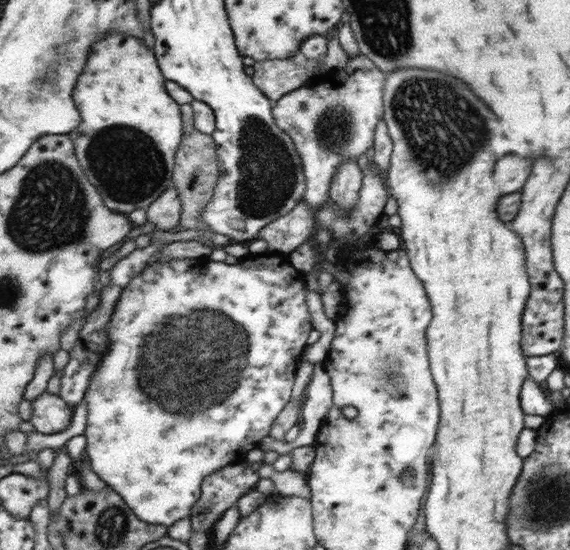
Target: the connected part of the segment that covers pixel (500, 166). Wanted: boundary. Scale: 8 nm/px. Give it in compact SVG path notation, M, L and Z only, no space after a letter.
M504 156L496 162L494 168L494 182L498 186L498 190L502 195L518 193L525 186L526 178L531 173L534 158L532 160L522 160L518 162L518 158L514 156Z

